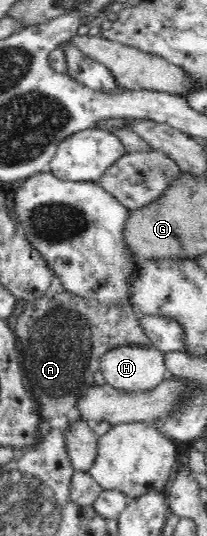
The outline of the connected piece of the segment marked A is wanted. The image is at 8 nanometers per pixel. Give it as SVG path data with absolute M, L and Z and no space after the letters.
M52 272L52 283L46 295L32 303L25 302L20 309L20 317L16 317L16 350L19 353L20 368L26 384L32 385L32 397L40 404L40 419L52 421L61 415L73 415L76 411L77 399L94 385L94 373L99 370L104 353L122 347L153 347L142 328L140 319L134 314L134 308L128 303L124 305L106 305L95 299L84 299L68 293L61 284L61 279Z

